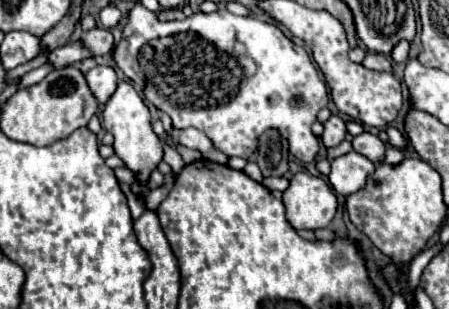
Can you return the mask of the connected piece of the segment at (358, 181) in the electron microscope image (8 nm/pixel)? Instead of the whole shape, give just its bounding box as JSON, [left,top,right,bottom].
[328,151,374,195]

